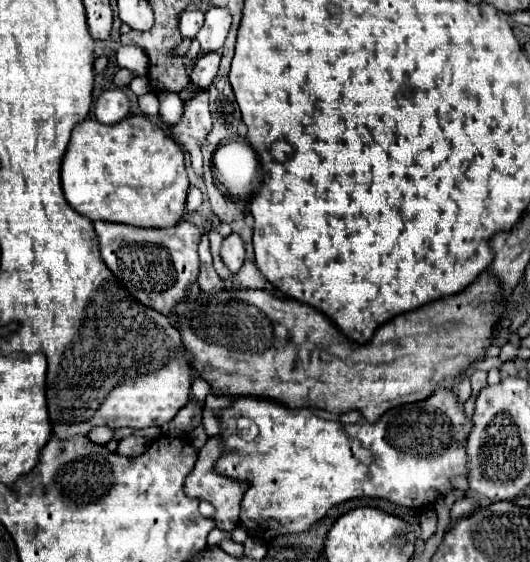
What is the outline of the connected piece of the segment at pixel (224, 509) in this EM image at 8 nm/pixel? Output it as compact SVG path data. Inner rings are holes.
M213 437L203 445L193 471L185 479L185 495L211 503L215 507L215 513L211 515L211 519L215 521L215 527L221 529L221 531L233 531L237 527L237 523L239 523L239 507L241 507L243 493L247 491L247 483L239 483L239 481L221 477L221 475L217 475L213 471L213 465L215 465L217 457L221 457L221 451L223 451L223 445L221 445L219 437Z

